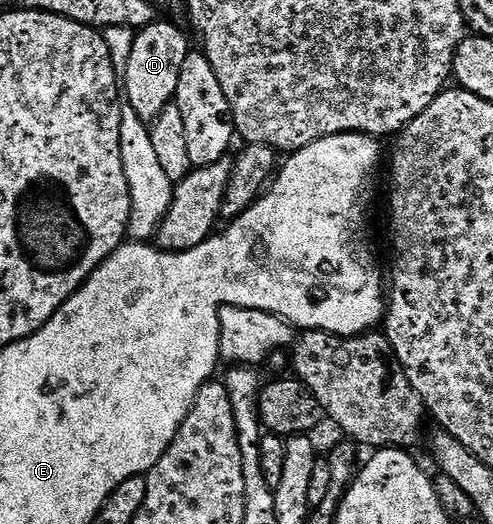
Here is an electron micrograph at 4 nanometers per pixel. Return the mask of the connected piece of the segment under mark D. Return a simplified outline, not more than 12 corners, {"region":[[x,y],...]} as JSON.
{"region":[[162,19],[135,33],[126,104],[155,121],[174,102],[186,35]]}

